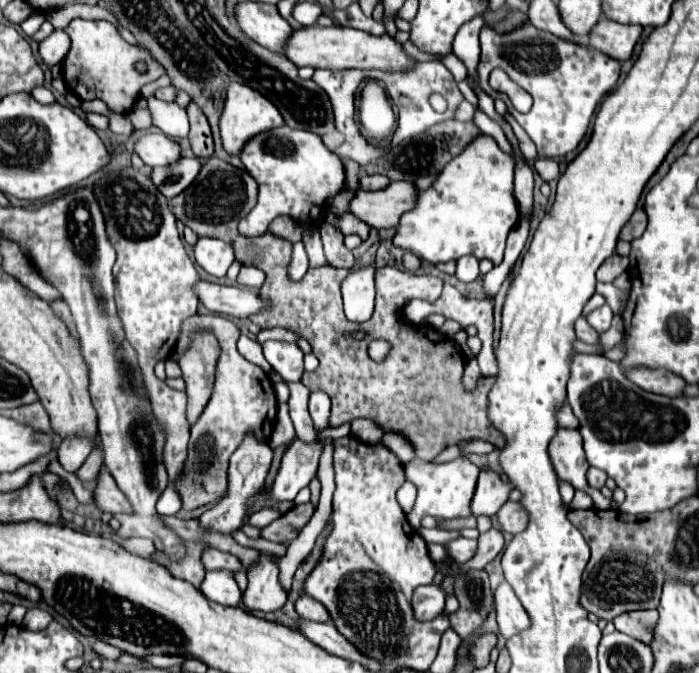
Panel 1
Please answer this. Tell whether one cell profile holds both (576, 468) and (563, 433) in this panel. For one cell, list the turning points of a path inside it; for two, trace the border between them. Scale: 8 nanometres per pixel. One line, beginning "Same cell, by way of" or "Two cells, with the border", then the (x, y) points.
Same cell, by way of (571, 463)

